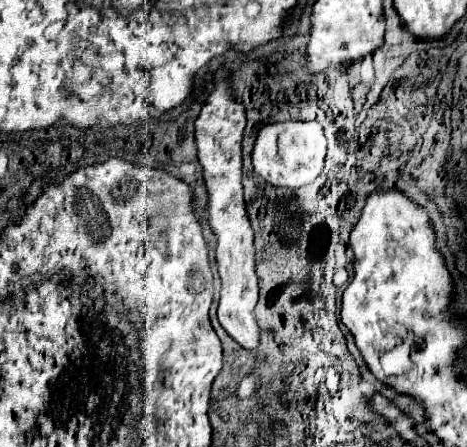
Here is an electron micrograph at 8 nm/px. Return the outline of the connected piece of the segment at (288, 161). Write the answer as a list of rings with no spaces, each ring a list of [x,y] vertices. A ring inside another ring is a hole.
[[[285,121],[285,123],[271,123],[265,125],[257,139],[251,153],[251,161],[255,171],[273,187],[303,187],[317,179],[325,163],[327,141],[301,141],[301,123],[303,121]]]

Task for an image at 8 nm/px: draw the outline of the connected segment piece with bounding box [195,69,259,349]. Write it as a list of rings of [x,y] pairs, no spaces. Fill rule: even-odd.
[[[225,69],[217,71],[215,91],[209,95],[201,115],[195,121],[195,141],[207,189],[207,223],[215,235],[215,261],[221,277],[217,319],[239,345],[245,349],[255,349],[259,345],[259,327],[253,317],[253,309],[259,289],[253,263],[253,229],[247,221],[241,185],[241,135],[245,129],[245,107],[233,101],[227,75],[229,73]]]

